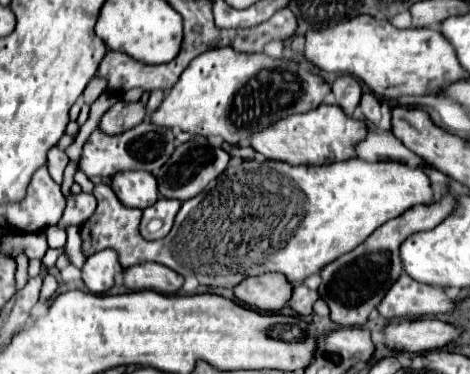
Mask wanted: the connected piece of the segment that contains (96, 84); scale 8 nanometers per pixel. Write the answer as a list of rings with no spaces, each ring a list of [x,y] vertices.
[[[94,78],[94,82],[90,82],[90,84],[86,86],[86,90],[84,90],[84,94],[82,94],[82,102],[90,106],[90,104],[92,104],[100,94],[102,94],[102,88],[104,88],[102,82]]]

